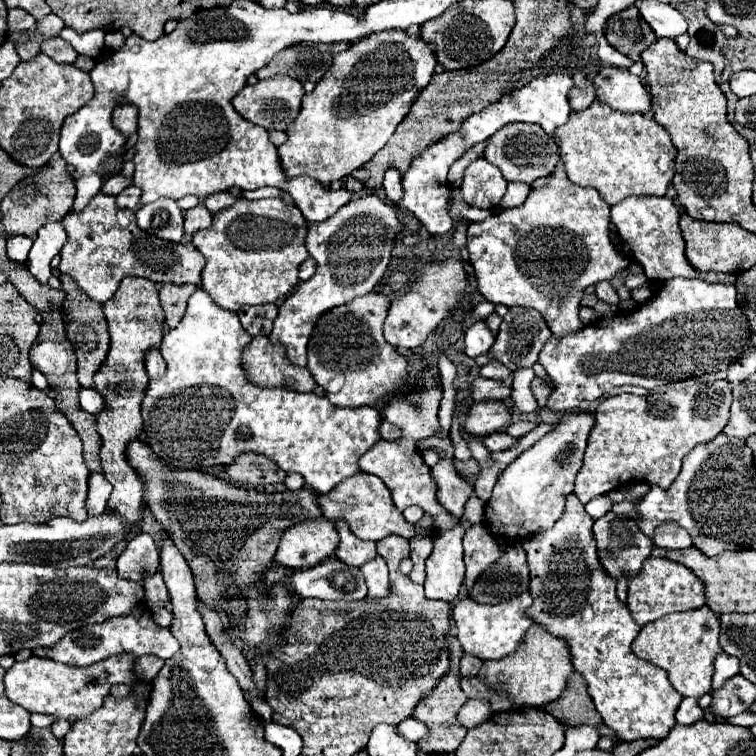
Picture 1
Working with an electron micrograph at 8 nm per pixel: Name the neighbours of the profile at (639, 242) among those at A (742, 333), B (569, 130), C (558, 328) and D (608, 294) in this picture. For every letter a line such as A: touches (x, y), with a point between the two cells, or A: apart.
A: touches (698, 279)
B: touches (637, 195)
C: touches (610, 219)
D: apart

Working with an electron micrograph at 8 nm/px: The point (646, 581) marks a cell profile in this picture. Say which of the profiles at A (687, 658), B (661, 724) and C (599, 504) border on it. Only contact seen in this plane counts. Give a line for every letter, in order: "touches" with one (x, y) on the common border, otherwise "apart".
A: touches (672, 613)
B: touches (632, 617)
C: apart

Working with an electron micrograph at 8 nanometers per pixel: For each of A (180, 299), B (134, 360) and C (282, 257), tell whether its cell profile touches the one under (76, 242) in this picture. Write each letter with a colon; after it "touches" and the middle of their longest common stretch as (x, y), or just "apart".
A: touches (178, 283)
B: touches (131, 276)
C: touches (203, 257)

